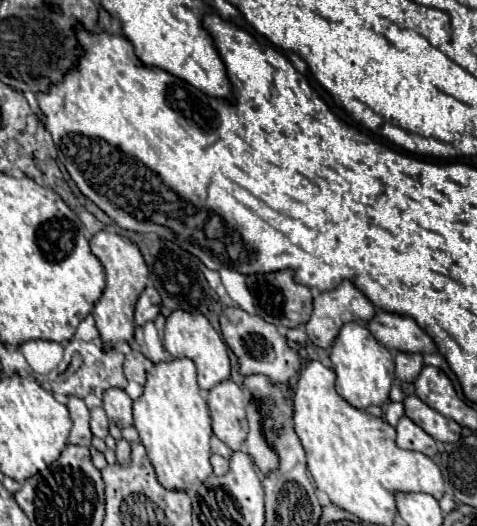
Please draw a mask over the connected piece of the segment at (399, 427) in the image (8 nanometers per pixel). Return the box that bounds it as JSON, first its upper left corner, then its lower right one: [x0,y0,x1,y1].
[396,416,438,456]

